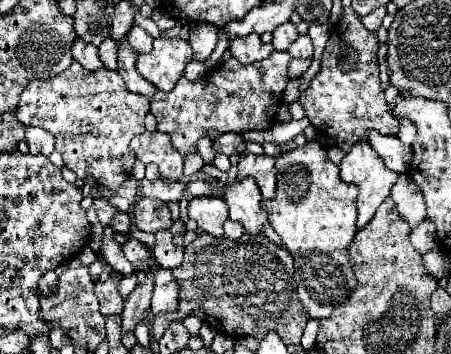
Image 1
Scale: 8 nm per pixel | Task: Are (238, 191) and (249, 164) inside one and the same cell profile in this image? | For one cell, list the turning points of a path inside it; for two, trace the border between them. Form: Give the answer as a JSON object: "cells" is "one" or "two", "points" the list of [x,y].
{"cells":"two","points":[[235,181],[243,181],[245,178],[250,177],[254,178],[264,199]]}

